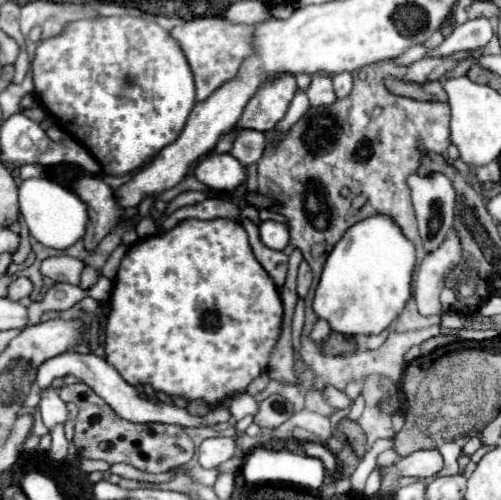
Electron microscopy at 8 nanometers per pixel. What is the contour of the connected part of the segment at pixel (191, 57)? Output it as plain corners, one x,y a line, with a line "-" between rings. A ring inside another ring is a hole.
194,18
176,26
170,36
180,44
196,82
196,100
206,100
216,86
236,76
244,56
252,52
252,28
244,24
228,24
224,18

